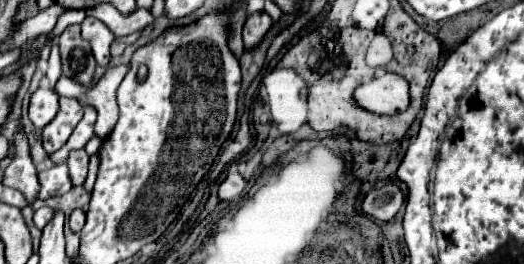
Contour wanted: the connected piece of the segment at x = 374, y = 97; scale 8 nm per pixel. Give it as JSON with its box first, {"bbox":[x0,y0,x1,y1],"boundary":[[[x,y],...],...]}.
{"bbox":[353,73,409,115],"boundary":[[[379,73],[353,91],[357,107],[375,115],[395,115],[409,105],[409,83],[395,73]]]}

